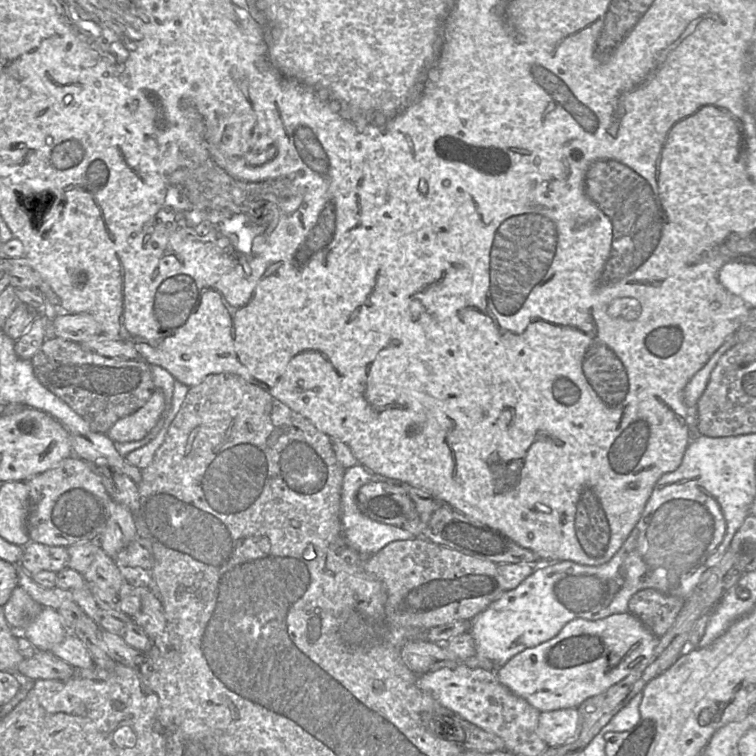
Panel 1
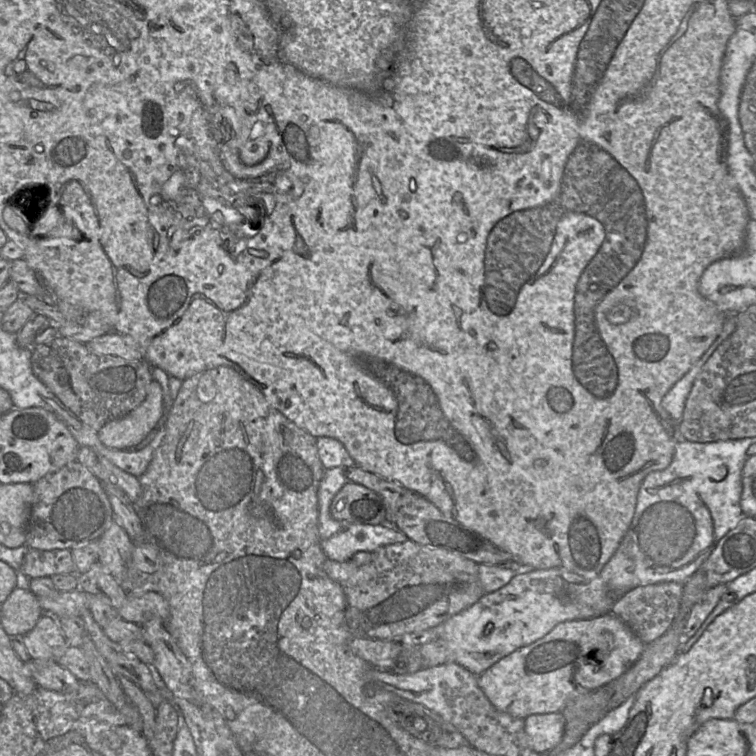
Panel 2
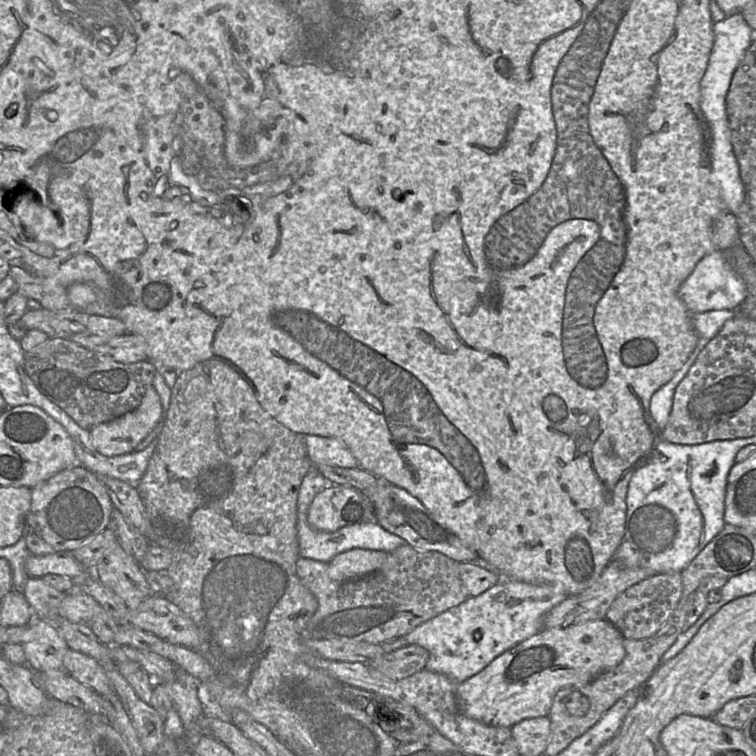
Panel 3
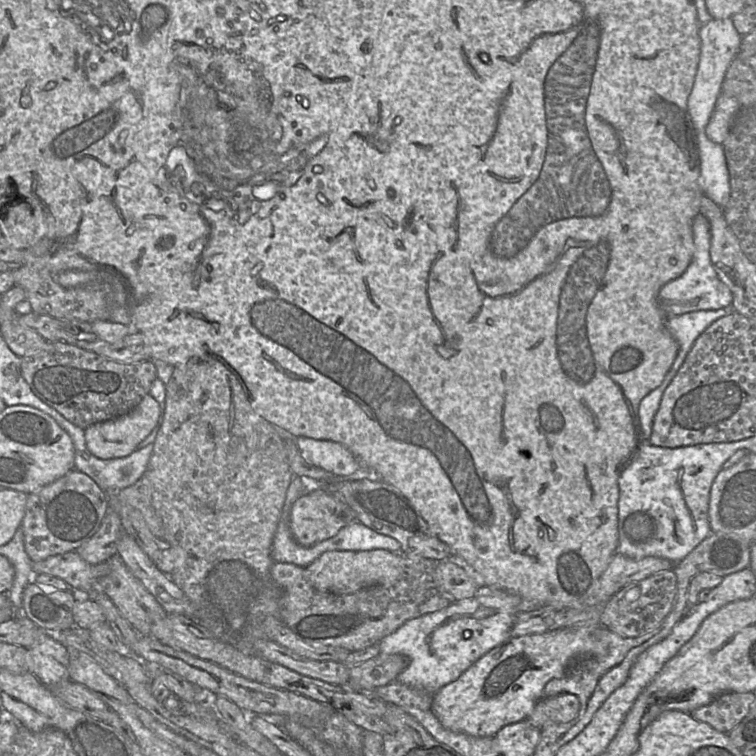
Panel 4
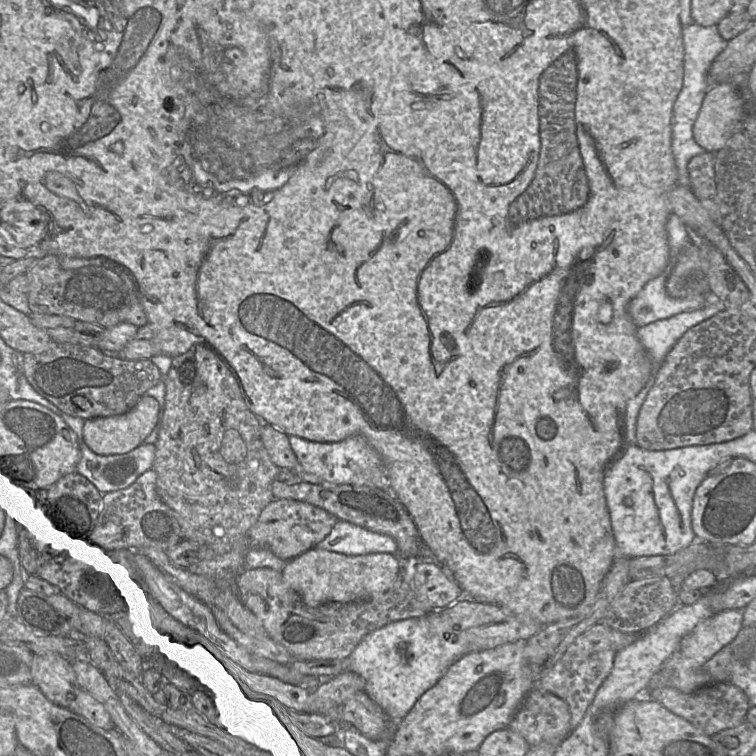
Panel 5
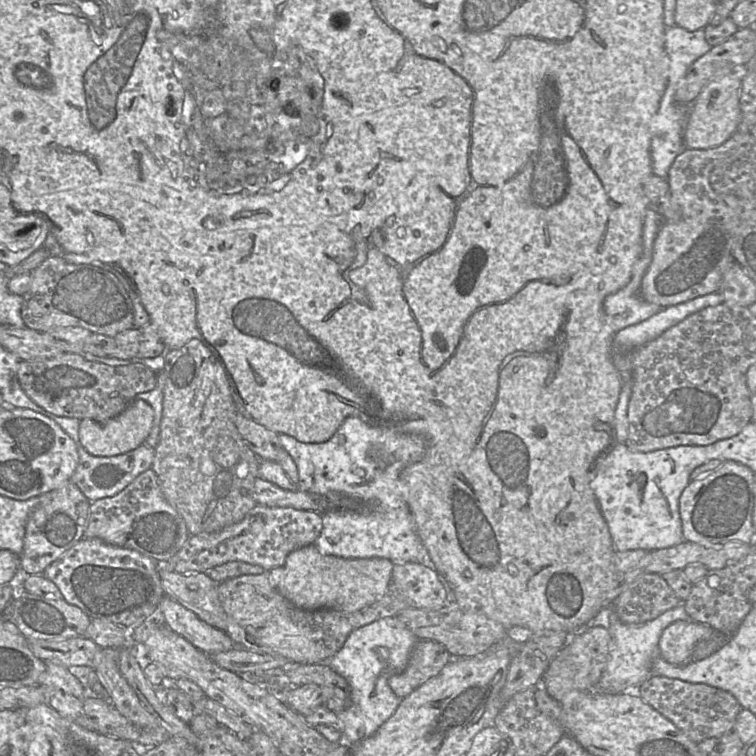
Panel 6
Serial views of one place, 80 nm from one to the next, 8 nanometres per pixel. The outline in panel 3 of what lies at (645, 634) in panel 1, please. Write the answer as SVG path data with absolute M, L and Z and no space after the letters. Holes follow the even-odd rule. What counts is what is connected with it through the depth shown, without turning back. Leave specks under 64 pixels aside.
M605 618L542 629L497 656L477 674L459 682L458 708L469 718L501 727L546 716L561 688L586 684L616 667L625 657L623 642L622 634Z

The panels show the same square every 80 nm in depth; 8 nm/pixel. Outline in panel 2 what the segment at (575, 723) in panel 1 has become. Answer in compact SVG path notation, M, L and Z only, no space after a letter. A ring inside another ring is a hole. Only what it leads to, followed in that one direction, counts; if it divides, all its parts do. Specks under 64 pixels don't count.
M561 711L533 714L524 719L524 730L534 755L544 755L556 747L565 732L565 718Z

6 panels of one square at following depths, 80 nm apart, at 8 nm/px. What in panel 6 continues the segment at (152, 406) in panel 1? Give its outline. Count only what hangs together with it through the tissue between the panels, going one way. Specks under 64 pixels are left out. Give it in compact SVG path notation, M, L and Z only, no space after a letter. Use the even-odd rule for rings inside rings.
M134 399L121 414L107 421L80 420L79 442L93 456L110 457L124 454L144 443L151 431L153 419L154 411L150 404L142 399Z

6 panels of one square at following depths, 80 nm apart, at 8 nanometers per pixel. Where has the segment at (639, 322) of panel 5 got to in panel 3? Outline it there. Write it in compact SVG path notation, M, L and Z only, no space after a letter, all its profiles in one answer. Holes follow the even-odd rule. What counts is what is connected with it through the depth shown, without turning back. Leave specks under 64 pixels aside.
M715 250L715 251L712 251L712 252L708 253L707 255L705 255L696 264L696 266L693 269L693 271L691 272L691 274L681 284L681 286L679 288L679 291L678 291L678 295L679 295L680 299L682 300L682 302L687 307L687 309L691 313L701 313L701 312L705 312L705 311L728 309L728 310L735 310L735 315L736 315L736 310L738 310L737 308L739 307L739 305L742 303L742 301L745 299L745 297L747 295L747 289L746 289L745 283L743 282L743 280L741 279L741 277L738 275L738 273L735 271L734 267L732 266L731 262L729 261L728 254L726 254L726 252L724 252L724 251Z

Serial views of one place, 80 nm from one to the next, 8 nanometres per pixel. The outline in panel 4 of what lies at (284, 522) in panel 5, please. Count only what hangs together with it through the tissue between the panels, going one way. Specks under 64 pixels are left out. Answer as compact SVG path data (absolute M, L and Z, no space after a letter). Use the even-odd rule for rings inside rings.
M324 490L300 496L292 506L290 529L294 540L312 546L331 538L343 527L356 522L353 510Z

